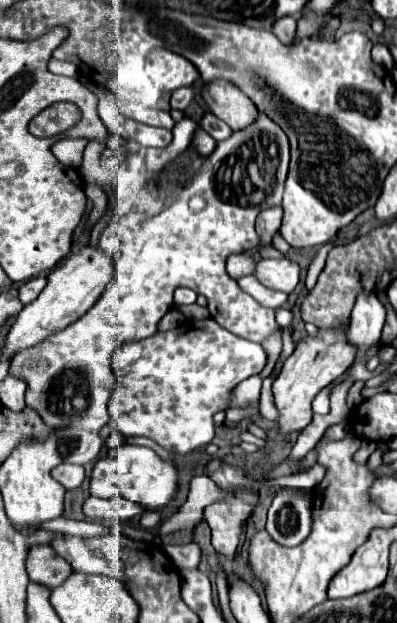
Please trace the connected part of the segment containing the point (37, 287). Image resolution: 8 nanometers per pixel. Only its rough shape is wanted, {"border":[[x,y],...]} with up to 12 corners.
{"border":[[46,276],[30,278],[20,286],[22,304],[30,304],[42,292]]}

